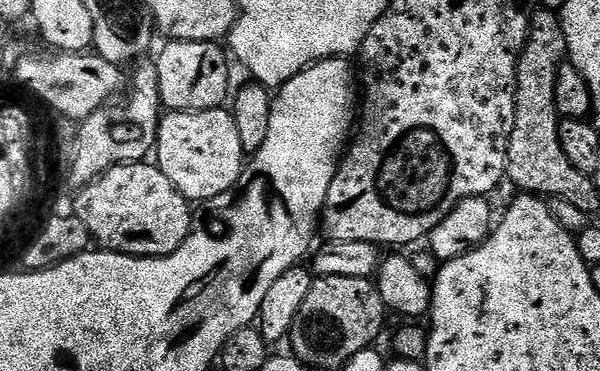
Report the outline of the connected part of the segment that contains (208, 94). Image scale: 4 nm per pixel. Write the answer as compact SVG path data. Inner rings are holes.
M217 42L164 43L161 55L155 58L159 76L159 96L166 111L215 110L230 101L229 62L230 55L224 45ZM222 46L222 47L221 47ZM226 54L226 55L225 55Z

